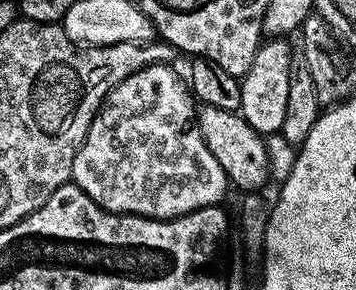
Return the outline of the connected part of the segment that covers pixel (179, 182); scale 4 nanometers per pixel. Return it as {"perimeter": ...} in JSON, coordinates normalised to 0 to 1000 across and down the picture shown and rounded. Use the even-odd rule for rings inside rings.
{"perimeter":[[[419,224],[337,279],[306,317],[239,486],[205,552],[202,634],[219,638],[284,721],[306,734],[371,734],[376,748],[430,748],[480,762],[587,707],[618,710],[621,676],[649,628],[632,607],[615,548],[593,534],[548,400],[548,338],[522,283],[469,224]]]}

